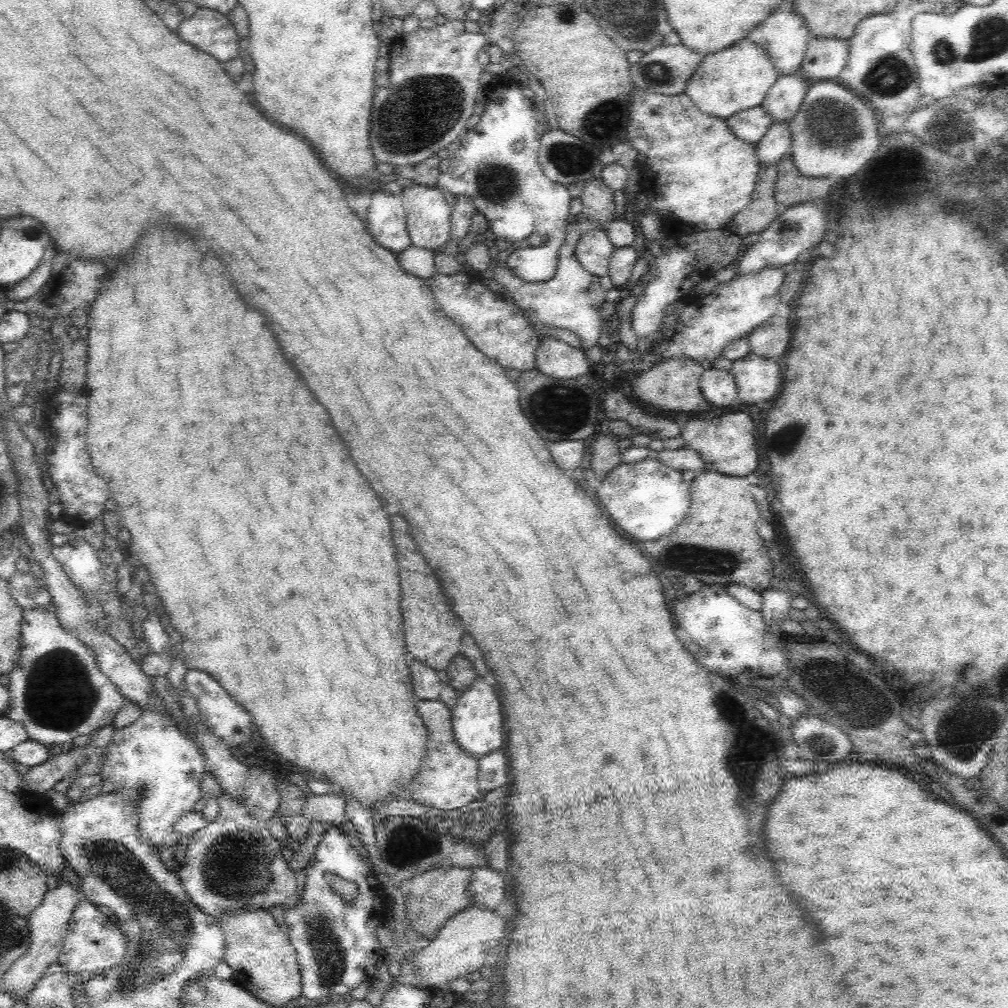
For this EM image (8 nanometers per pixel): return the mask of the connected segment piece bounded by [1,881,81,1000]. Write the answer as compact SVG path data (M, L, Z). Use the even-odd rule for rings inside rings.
M66 881L59 882L56 888L48 890L40 906L37 906L27 917L30 946L24 956L17 958L7 968L1 980L2 992L11 994L15 1000L25 1000L32 992L32 988L36 986L52 962L57 962L66 939L69 922L80 899L80 889Z

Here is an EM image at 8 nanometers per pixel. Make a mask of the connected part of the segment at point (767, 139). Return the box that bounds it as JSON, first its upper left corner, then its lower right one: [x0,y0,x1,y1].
[755,122,792,164]

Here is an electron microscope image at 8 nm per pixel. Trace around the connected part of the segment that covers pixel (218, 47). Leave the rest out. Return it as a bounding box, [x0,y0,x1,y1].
[176,7,239,62]

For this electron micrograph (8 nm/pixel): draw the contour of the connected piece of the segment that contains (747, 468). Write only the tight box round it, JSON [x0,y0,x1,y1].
[681,412,758,476]

